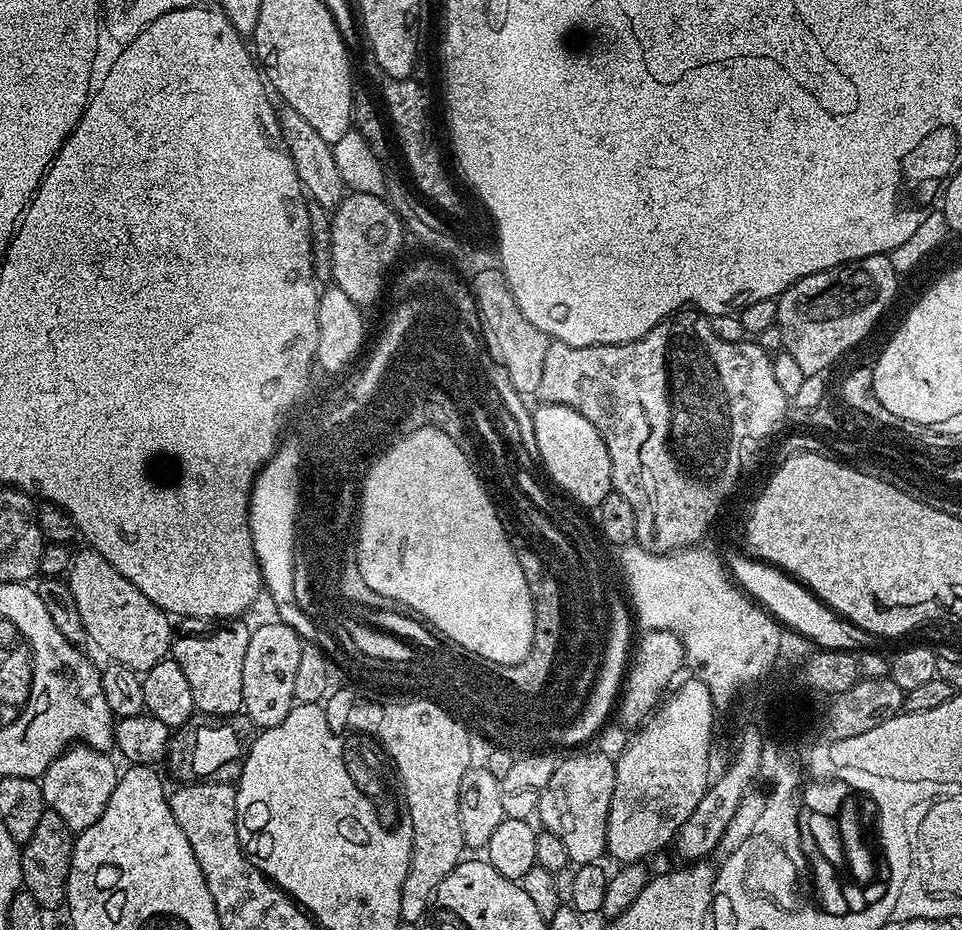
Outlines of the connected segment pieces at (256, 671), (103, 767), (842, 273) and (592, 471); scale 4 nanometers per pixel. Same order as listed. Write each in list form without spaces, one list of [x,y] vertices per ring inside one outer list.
[[[281,622],[260,624],[251,629],[250,646],[242,661],[242,712],[257,729],[273,728],[290,714],[296,699],[294,677],[305,641],[289,625]]]
[[[77,743],[56,756],[43,776],[39,777],[47,811],[58,814],[58,818],[62,818],[66,826],[70,826],[73,834],[82,833],[90,826],[94,826],[94,822],[102,818],[106,802],[110,802],[110,794],[114,794],[118,767],[116,768],[115,762],[108,755],[107,751]]]
[[[885,254],[882,256],[867,256],[861,260],[853,260],[851,264],[839,264],[833,268],[827,268],[821,272],[810,274],[806,278],[802,278],[798,282],[794,282],[794,286],[790,286],[785,292],[776,300],[776,325],[782,330],[782,342],[784,343],[783,351],[790,354],[790,358],[795,358],[798,361],[798,366],[802,366],[805,376],[814,375],[816,373],[827,373],[827,368],[839,358],[843,352],[851,350],[855,344],[860,344],[868,336],[868,331],[875,326],[880,320],[880,315],[887,310],[892,304],[892,299],[896,296],[896,280],[898,280],[898,273],[894,270],[892,265],[891,255]]]
[[[547,402],[541,403],[539,406],[540,409],[536,408],[532,412],[534,448],[536,452],[544,448],[544,457],[547,461],[551,483],[557,489],[560,487],[570,499],[577,500],[580,504],[589,504],[589,506],[600,504],[602,498],[606,498],[606,494],[613,491],[613,486],[610,454],[606,450],[598,430],[589,420],[582,418],[582,414],[578,410],[574,410],[570,406]]]

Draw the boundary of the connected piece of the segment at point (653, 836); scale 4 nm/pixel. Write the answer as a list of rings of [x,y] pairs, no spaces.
[[[689,678],[670,696],[629,735],[632,737],[628,745],[621,750],[620,757],[617,755],[614,760],[616,777],[606,826],[606,852],[620,864],[635,864],[648,858],[644,856],[654,855],[659,848],[667,844],[669,847],[675,841],[678,829],[686,823],[690,814],[694,814],[698,802],[702,802],[702,794],[710,786],[708,759],[712,756],[712,723],[718,716],[718,709],[709,695],[702,694],[702,685],[695,678]]]

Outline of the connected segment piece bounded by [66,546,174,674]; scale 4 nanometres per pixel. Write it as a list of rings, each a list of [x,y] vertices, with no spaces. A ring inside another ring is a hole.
[[[87,546],[81,548],[81,552],[73,555],[66,583],[74,594],[74,602],[78,602],[78,614],[82,614],[86,634],[90,634],[97,649],[100,647],[108,655],[109,661],[124,664],[141,674],[149,672],[169,655],[174,639],[173,621],[168,613],[154,606],[154,602],[150,602],[134,582],[122,578],[122,574],[102,558],[102,554]]]

